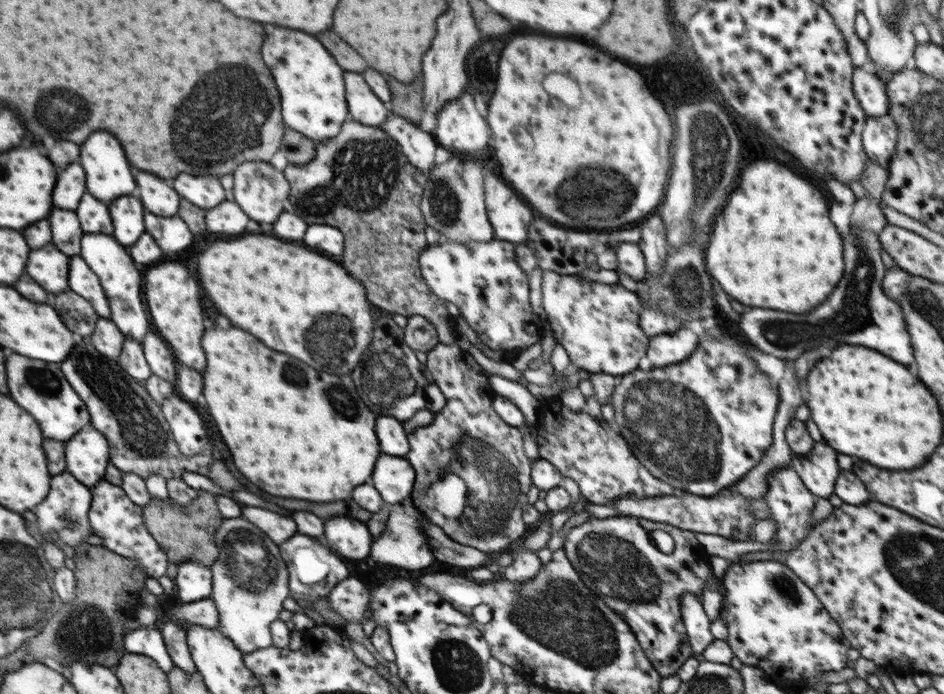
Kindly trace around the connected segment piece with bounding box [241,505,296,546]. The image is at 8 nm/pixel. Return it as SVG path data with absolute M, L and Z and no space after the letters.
M245 505L242 508L241 517L258 526L266 538L278 546L296 534L296 524L292 518L284 518L284 516L264 510L264 508Z

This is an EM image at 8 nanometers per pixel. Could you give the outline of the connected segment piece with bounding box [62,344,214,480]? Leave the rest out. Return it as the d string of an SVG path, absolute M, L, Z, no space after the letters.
M78 344L78 350L62 362L62 370L66 370L66 378L74 382L74 390L86 398L85 406L90 406L90 418L94 418L93 427L110 440L110 458L116 468L123 473L137 474L144 480L152 473L158 473L166 480L182 478L184 470L208 476L214 446L210 446L206 454L184 456L178 450L178 442L173 440L161 406L154 403L146 392L145 384L134 380L117 361L100 356L100 351L94 350L92 344Z

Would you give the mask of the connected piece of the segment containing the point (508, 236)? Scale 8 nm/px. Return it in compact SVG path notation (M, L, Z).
M490 168L484 170L485 208L494 230L494 239L524 244L534 218L514 190L510 190Z

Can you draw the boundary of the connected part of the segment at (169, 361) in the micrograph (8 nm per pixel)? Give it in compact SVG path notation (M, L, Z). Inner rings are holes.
M156 332L147 334L141 344L152 374L168 380L174 386L177 380L177 361L168 344L164 344L164 340Z

